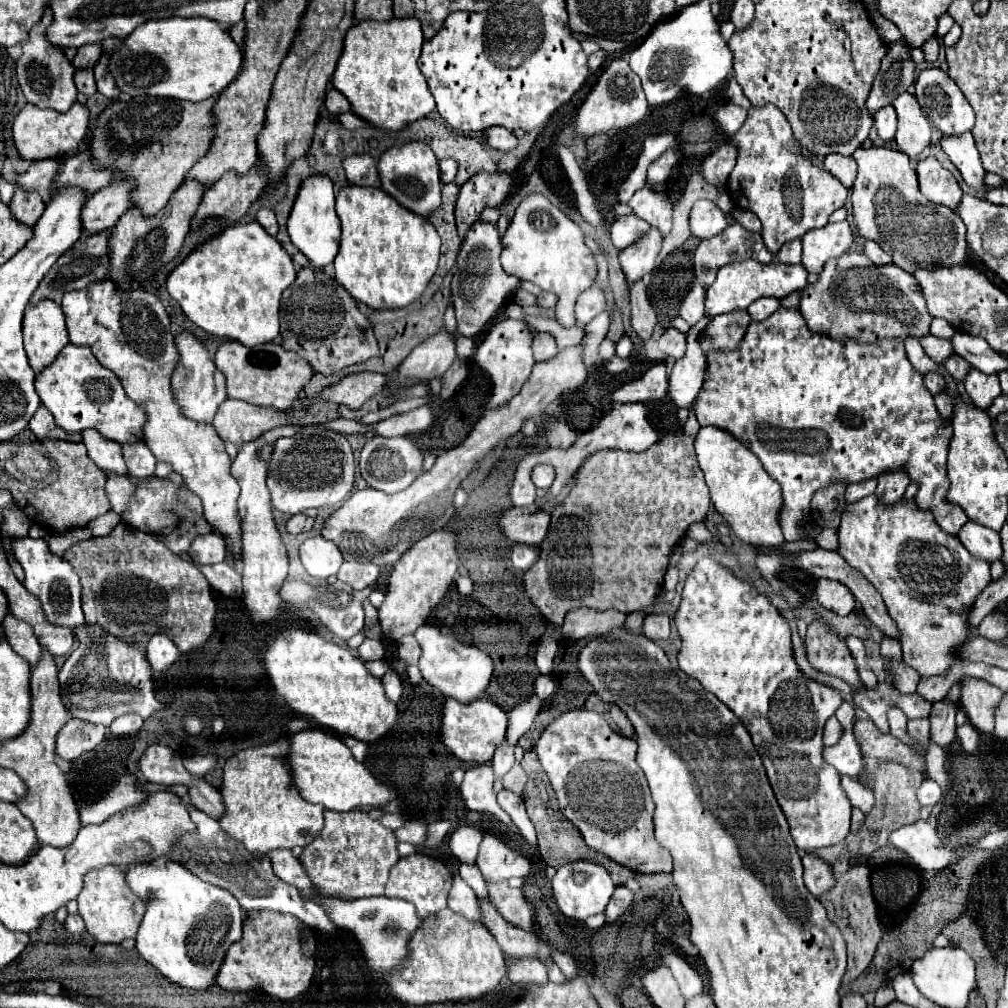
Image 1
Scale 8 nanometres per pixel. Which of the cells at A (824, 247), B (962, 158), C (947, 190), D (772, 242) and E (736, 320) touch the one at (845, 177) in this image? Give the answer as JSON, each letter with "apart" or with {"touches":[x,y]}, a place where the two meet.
{"A":"apart","B":"apart","C":"apart","D":{"touches":[837,178]},"E":"apart"}

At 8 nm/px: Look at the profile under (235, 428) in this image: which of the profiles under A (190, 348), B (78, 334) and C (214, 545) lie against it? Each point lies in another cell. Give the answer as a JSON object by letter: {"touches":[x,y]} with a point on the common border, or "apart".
{"A":{"touches":[216,410]},"B":{"touches":[218,434]},"C":"apart"}

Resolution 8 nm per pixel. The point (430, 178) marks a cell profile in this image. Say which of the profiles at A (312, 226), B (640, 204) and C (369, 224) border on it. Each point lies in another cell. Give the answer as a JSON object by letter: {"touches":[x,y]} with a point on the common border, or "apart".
{"A":"apart","B":"apart","C":{"touches":[402,206]}}

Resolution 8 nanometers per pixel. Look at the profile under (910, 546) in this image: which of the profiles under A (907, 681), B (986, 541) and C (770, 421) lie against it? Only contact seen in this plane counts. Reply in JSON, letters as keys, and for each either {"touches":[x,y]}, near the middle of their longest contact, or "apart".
{"A":{"touches":[911,667]},"B":{"touches":[971,552]},"C":{"touches":[934,517]}}

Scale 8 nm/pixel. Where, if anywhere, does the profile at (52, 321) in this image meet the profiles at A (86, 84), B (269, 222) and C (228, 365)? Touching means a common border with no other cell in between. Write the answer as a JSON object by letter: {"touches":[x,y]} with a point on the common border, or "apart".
{"A":"apart","B":"apart","C":"apart"}

